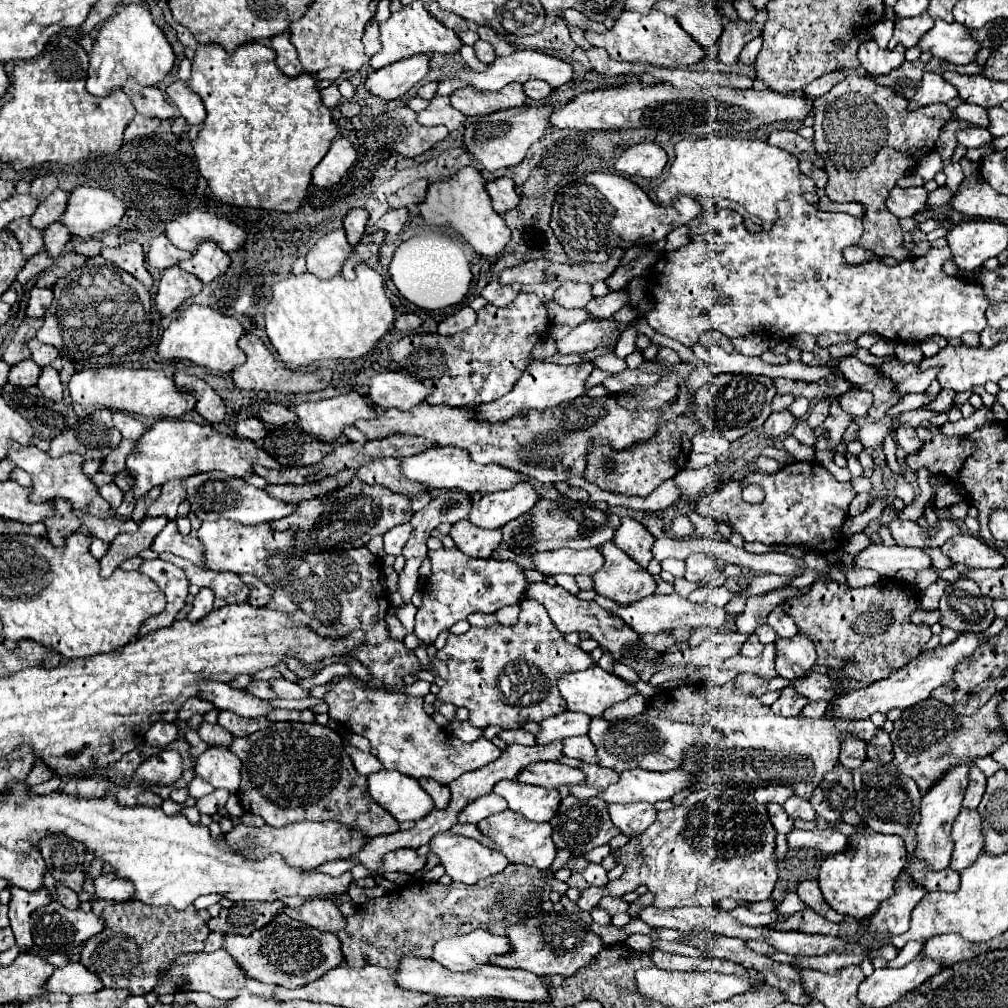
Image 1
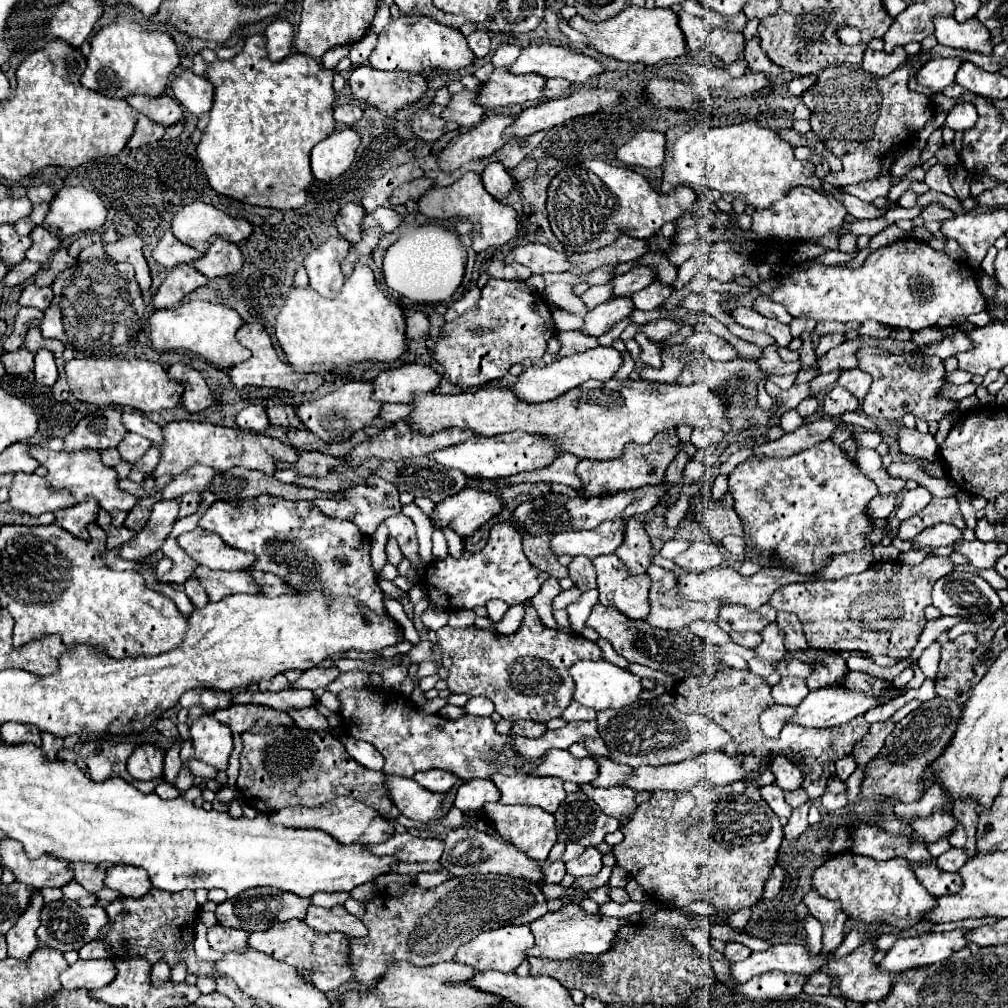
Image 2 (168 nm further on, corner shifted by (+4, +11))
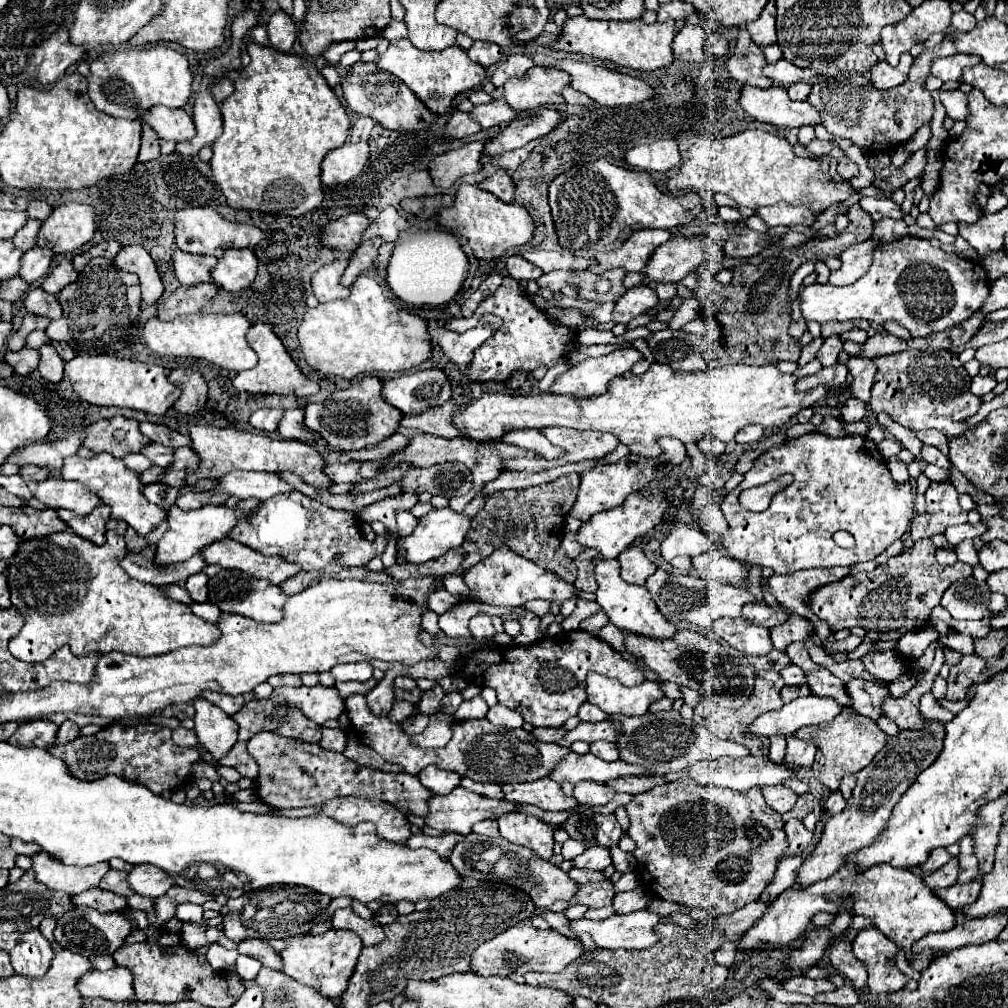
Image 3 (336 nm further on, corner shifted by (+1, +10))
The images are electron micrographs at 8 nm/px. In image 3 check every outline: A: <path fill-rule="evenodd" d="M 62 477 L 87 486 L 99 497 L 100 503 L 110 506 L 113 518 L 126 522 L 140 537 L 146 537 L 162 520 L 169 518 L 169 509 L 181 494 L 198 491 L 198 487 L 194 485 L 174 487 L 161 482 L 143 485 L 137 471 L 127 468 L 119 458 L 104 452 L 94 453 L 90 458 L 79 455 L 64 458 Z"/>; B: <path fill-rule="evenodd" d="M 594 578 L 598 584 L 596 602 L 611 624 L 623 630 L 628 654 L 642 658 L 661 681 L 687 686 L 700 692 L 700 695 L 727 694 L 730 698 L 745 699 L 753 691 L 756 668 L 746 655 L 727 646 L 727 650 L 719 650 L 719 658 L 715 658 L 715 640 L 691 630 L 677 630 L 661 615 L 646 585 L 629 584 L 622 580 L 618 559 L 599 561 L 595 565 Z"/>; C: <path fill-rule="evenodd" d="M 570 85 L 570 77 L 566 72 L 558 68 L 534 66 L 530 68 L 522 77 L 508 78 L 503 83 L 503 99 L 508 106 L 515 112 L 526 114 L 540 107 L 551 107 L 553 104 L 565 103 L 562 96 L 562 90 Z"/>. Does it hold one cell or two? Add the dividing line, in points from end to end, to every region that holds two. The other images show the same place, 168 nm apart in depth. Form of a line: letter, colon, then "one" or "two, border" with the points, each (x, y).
A: two, border (143, 485), (140, 491), (151, 502), (168, 511)
B: two, border (623, 630), (628, 629), (638, 634), (661, 638), (669, 637), (677, 630)
C: one

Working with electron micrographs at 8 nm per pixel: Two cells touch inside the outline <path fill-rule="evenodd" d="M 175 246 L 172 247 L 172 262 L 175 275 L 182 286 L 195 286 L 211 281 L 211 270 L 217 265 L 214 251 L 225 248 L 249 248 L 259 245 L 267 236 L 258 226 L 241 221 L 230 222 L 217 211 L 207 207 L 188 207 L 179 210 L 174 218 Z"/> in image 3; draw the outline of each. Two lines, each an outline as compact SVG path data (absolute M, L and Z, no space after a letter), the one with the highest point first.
M188 207L179 210L174 218L175 246L190 254L213 255L214 251L225 248L249 248L259 245L267 236L258 226L241 221L230 222L217 211L207 207Z
M172 247L172 262L175 275L182 286L195 286L199 282L211 281L211 270L217 265L213 255L190 254Z

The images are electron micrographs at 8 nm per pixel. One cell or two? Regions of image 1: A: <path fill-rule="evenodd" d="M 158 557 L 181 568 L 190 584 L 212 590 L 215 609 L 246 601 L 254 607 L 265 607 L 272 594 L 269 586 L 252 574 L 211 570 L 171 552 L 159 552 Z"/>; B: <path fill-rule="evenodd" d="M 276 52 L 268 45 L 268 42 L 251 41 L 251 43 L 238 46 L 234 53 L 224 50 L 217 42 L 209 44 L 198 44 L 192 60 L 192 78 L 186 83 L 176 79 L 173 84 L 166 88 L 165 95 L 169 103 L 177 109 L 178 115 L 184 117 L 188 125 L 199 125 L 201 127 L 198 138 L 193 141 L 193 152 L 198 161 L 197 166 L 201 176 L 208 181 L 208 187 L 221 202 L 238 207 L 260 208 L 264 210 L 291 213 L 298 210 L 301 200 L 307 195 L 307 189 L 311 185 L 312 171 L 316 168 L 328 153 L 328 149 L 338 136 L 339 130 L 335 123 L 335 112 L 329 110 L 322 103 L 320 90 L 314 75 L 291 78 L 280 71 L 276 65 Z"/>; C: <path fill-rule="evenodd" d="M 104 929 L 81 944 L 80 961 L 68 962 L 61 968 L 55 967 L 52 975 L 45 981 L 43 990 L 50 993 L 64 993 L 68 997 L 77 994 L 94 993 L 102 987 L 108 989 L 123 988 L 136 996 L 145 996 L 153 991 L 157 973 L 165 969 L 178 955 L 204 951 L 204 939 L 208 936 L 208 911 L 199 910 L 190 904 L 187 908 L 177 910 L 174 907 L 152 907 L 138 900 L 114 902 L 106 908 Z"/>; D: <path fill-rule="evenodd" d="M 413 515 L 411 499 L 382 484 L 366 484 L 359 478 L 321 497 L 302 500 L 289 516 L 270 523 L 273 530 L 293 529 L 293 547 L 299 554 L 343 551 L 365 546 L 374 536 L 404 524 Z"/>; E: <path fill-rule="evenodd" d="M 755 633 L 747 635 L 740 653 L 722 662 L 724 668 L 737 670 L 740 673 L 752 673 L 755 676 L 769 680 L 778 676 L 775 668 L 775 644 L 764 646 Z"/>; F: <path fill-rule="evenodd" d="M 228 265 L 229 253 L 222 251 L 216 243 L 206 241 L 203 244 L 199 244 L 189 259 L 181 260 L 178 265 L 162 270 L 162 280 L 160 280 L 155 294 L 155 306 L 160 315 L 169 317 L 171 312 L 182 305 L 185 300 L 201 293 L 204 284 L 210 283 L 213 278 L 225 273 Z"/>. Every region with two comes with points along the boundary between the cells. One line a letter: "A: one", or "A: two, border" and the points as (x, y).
A: two, border (239, 573), (239, 577), (248, 591), (247, 600)
B: two, border (187, 83), (187, 88), (199, 97), (206, 112), (200, 126)
C: two, border (79, 962), (91, 971), (103, 986)
D: one
E: two, border (765, 646), (758, 655), (753, 657), (747, 657), (739, 653)
F: two, border (176, 265), (195, 275), (203, 284)

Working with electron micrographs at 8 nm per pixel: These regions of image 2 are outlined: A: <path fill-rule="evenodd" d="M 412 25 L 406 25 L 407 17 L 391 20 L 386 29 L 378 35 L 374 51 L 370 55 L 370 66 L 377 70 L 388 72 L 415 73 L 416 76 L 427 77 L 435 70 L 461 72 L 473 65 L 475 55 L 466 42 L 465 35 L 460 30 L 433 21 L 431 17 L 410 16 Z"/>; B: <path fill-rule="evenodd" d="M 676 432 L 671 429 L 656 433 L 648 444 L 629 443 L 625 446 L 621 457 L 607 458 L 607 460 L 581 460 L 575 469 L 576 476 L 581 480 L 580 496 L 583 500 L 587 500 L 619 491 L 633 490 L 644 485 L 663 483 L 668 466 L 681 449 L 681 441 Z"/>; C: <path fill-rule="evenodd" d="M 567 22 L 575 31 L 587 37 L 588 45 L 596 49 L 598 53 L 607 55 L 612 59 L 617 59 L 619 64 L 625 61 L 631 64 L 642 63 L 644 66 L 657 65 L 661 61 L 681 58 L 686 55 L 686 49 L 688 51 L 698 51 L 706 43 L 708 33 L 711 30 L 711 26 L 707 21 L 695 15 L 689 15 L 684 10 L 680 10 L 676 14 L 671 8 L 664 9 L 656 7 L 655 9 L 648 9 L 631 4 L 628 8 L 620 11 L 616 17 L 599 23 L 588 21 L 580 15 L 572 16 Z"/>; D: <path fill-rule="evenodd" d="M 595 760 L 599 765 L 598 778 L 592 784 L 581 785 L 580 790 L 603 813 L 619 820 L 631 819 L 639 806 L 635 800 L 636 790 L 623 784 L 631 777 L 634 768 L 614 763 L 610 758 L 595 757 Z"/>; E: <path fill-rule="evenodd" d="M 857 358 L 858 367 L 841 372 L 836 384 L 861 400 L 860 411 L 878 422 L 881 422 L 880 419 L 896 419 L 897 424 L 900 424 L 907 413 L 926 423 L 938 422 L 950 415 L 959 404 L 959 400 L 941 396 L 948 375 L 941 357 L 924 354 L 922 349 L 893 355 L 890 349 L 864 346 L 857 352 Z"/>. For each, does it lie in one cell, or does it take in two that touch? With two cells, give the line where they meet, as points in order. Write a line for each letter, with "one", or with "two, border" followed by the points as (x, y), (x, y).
A: one
B: one
C: two, border (677, 13), (677, 25), (683, 35), (686, 48)
D: two, border (592, 784), (601, 787), (610, 785), (622, 786)
E: two, border (858, 368), (867, 372), (872, 378), (870, 388), (862, 400)

